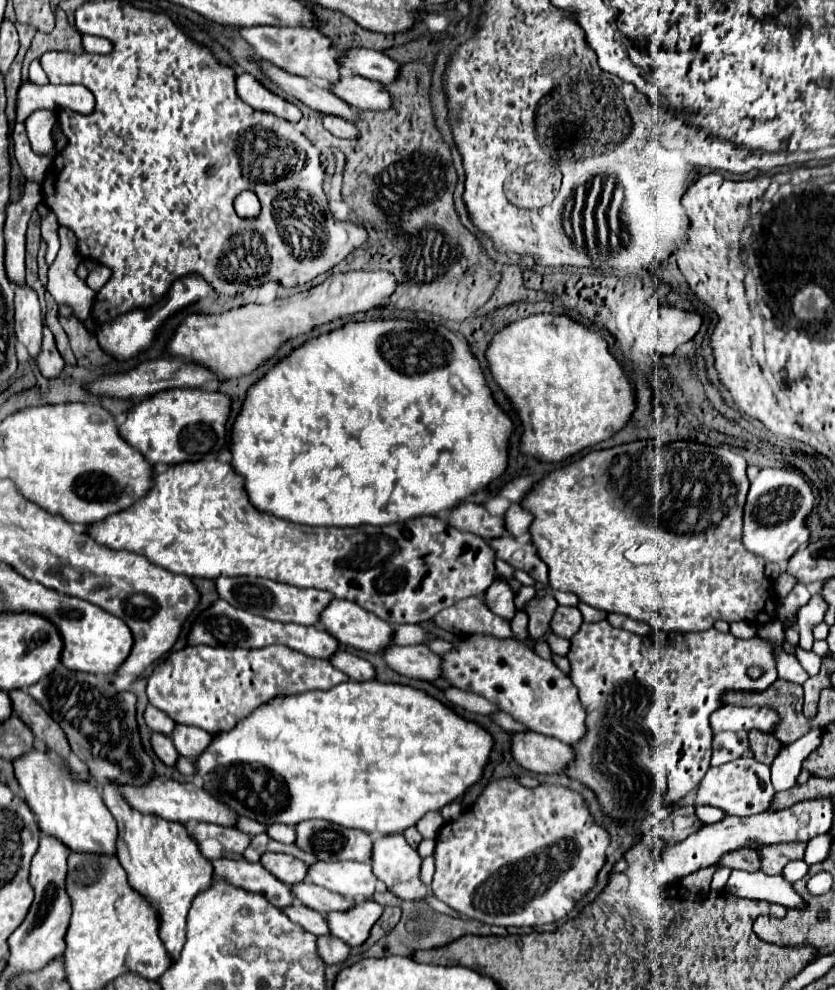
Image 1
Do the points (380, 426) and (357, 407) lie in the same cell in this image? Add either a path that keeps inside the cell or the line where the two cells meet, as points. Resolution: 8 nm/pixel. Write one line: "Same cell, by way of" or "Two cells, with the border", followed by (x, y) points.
Same cell, by way of (378, 425), (375, 410)

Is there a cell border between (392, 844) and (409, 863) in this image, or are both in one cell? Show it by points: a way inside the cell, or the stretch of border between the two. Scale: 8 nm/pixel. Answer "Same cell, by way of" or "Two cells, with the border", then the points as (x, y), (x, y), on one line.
Same cell, by way of (398, 856)

